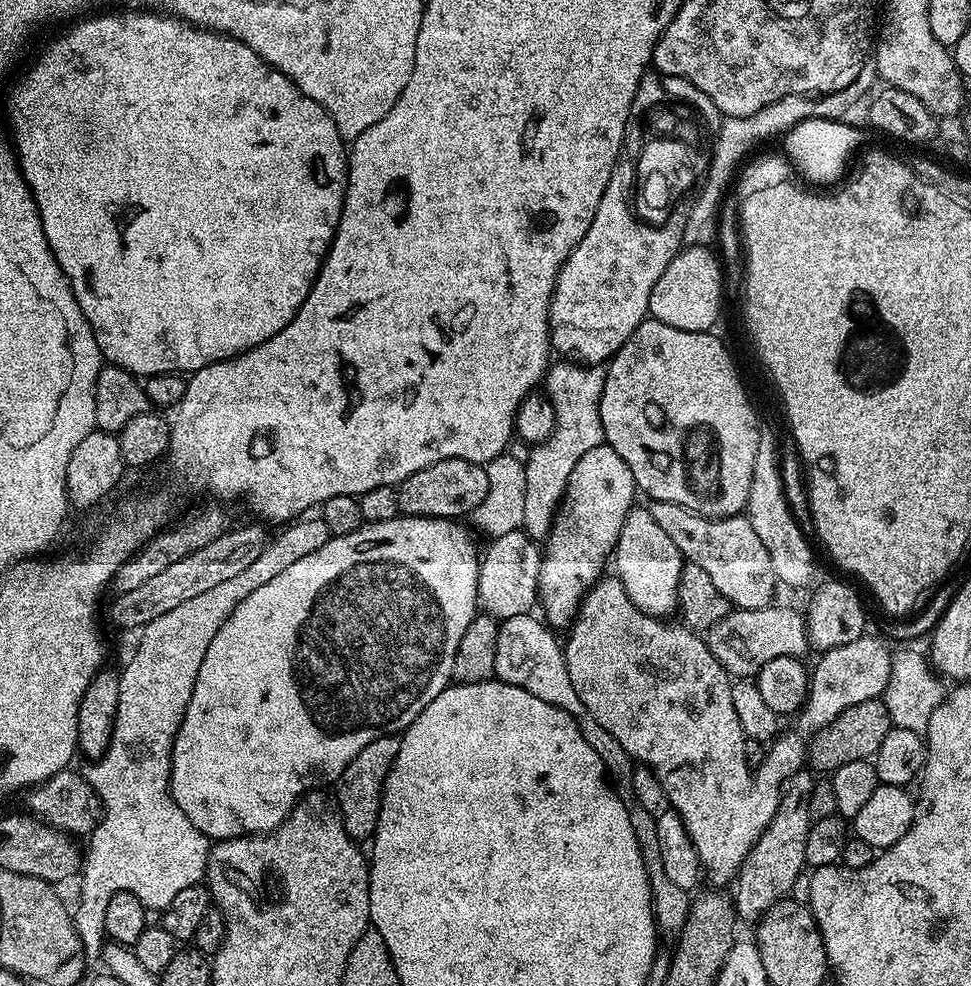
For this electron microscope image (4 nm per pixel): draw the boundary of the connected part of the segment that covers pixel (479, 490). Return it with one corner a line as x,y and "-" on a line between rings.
446,458
410,474
398,485
400,510
405,516
437,516
454,520
467,517
486,498
487,470
483,464
466,462
462,458

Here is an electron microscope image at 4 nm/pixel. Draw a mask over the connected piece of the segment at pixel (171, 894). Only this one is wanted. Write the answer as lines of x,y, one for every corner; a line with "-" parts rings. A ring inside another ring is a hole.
300,518
289,523
280,533
273,535
268,544
254,558
242,574
221,582
203,594
196,595
186,602
181,602
175,610
161,614
154,618
154,622
144,625
139,633
140,641
132,652
125,668
119,669
120,685
118,686
118,710
116,711
116,725
112,731
112,741
107,750
86,771
88,785
96,791
100,799
100,820
96,824
94,838
89,839
86,851
82,856
82,871
80,880
80,909
75,909
74,919
78,938
82,938
85,957
99,957
106,943
104,927
106,926
106,906
110,898
119,892
134,894
149,910
167,910
190,886
201,883
208,871
208,849
210,841
190,822
187,814
180,809
178,802
172,796
170,785
172,782
172,747
184,720
186,706
190,702
190,694
194,694
194,682
198,682
198,669
202,666
202,658
206,658
206,650
210,642
214,642
214,634
222,630
222,622
234,614
234,606
242,602
254,590
259,590
270,578
274,578
286,566
298,562
305,554
311,554
326,546
330,533
324,519

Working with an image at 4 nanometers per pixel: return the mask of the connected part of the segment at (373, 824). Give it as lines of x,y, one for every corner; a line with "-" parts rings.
393,734
374,738
374,742
370,742
370,746
366,746
366,750
359,752
349,762
335,785
334,795
342,810
342,818
346,822
348,833
357,842
371,841
372,835
376,833
378,814
384,797
384,783
399,749
399,735

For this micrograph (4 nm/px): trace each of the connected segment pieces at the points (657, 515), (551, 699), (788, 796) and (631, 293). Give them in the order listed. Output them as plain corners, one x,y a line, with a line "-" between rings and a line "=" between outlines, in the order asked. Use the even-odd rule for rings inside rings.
661,500
655,501
651,509
654,522
658,522
670,542
678,546
685,561
702,566
733,609
764,608
773,603
772,595
778,589
774,566
770,566
770,554
766,554
766,546
762,546
762,538
758,538
754,526
750,526
747,515
711,520
686,510
686,506
=
518,614
518,618
499,621
498,642
494,650
495,679
526,690
542,698
547,704
558,706
574,716
576,725
582,730
586,742
590,742
594,754
602,758
605,773
616,791
620,794
630,794
634,771
632,756
626,754
626,750
622,750
621,744
618,743
618,738
614,738
614,734
610,734
607,730
602,730
594,714
590,714
586,706
582,706
582,698
578,698
578,690
574,690
574,682
570,682
570,670
566,670
561,641
559,639
556,641
555,634
551,632
553,629
539,615
537,616
536,614
=
803,768
795,772
784,785
774,818
759,836
737,873
733,903
739,919
759,921
770,906
791,893
794,882
803,873
806,866
806,839
812,821
809,814
810,794
816,783
815,773
=
617,162
614,170
610,174
610,182
606,182
606,191
602,193
602,202
598,202
598,210
594,210
594,222
590,222
590,230
578,242
578,246
568,255
568,261
562,265
560,272
556,275
556,289
552,291
552,307
548,314
548,339
551,347
561,352
561,357
575,358
577,361
585,362
590,366
600,366
612,359
626,341
636,333
636,328
649,315
650,294
658,283
658,278
662,276
671,260
681,252
684,244
684,231
686,230
686,215
683,211
673,211
664,224
646,224
635,213
633,209
633,195
636,191
636,165
629,162

